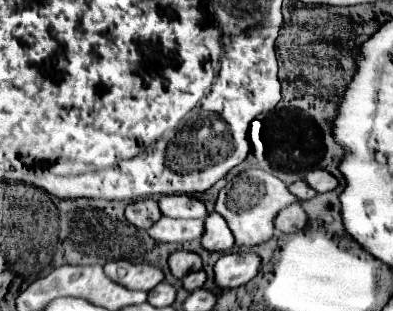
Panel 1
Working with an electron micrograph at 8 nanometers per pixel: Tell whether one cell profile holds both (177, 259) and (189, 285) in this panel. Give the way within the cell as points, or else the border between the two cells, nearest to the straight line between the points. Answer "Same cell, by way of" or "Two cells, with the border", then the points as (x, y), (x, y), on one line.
Two cells, with the border (183, 279), (187, 274), (202, 269)

